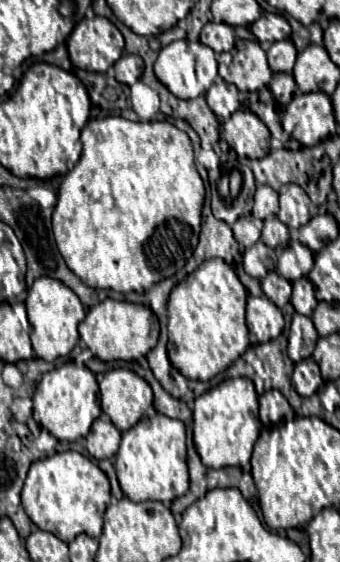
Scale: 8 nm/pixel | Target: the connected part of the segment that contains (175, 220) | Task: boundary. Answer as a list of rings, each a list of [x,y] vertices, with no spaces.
[[[120,116],[91,118],[82,128],[80,142],[80,160],[64,176],[52,214],[56,246],[68,268],[86,286],[144,294],[152,284],[182,270],[198,244],[206,190],[194,164],[192,142],[170,122],[132,122]]]

